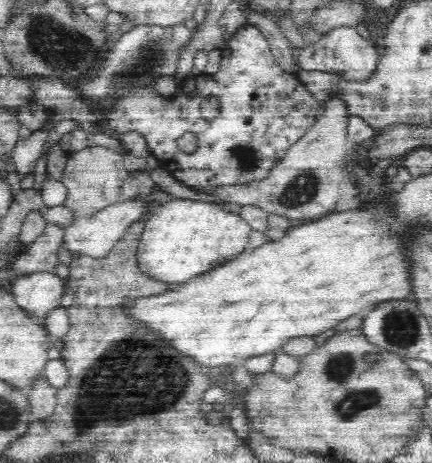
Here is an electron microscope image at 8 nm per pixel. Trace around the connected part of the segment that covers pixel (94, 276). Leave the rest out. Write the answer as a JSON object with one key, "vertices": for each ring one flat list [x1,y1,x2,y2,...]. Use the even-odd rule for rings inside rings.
{"vertices":[[145,219,133,222,115,242,114,246,106,252,106,256,90,256,78,253,70,262,67,288,72,290,72,305,80,306,116,306,124,298,130,296,148,296,150,292,164,292,164,282,148,280,142,276,136,261,136,246,142,235]]}

